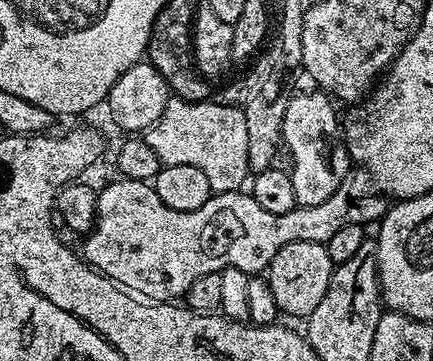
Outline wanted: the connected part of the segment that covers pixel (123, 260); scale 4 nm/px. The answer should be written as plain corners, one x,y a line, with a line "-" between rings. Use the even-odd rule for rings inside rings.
362,174
351,175
344,182
340,182
336,194
320,202
320,206
297,207
288,210
288,214
268,214
268,210
257,204
254,196
242,190
211,195
210,200
200,206
200,210
181,212
160,202
160,194
156,194
153,183
125,178
115,181
115,184
110,184
98,192
98,217
94,220
94,227
85,233
83,240
86,241
83,242
82,248
80,247
80,252
91,268
113,280
125,291
150,302
177,301
185,297
188,286
192,286
196,278
213,272
221,273
226,267
235,267
249,274
265,273
272,258
276,258
276,254
280,254
280,250
288,246
288,242
324,242
332,238
332,234
336,234
336,230
340,230
340,226
345,224
373,225
381,221
388,207
387,197
379,194
375,185

